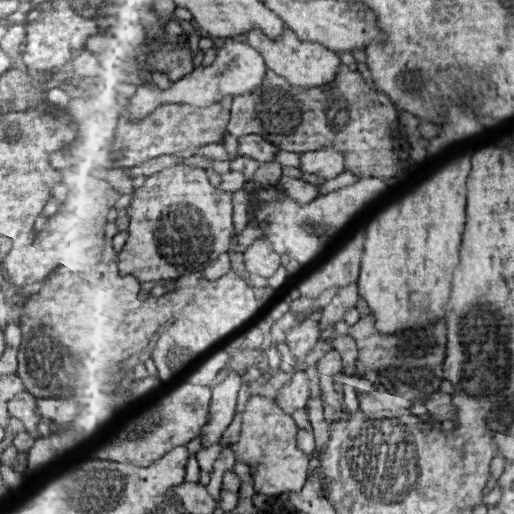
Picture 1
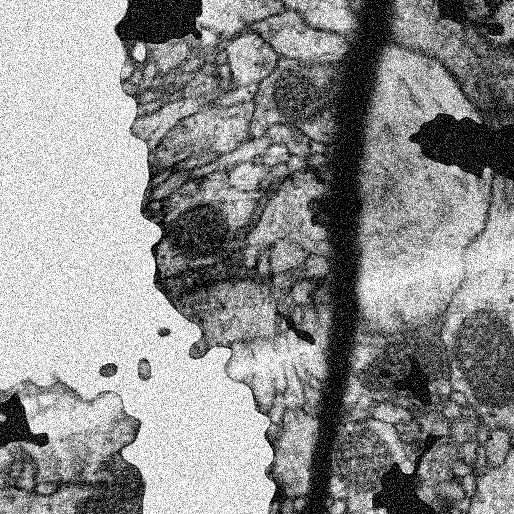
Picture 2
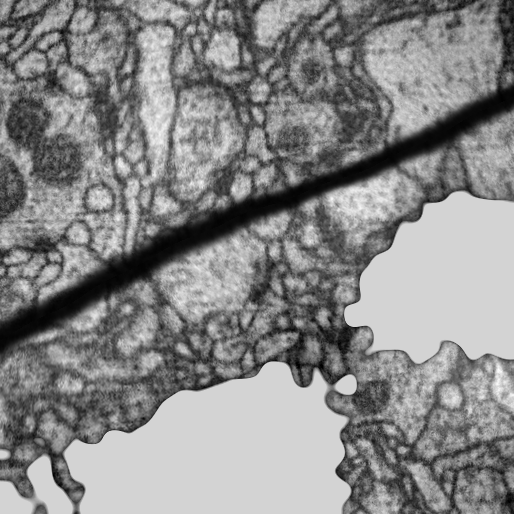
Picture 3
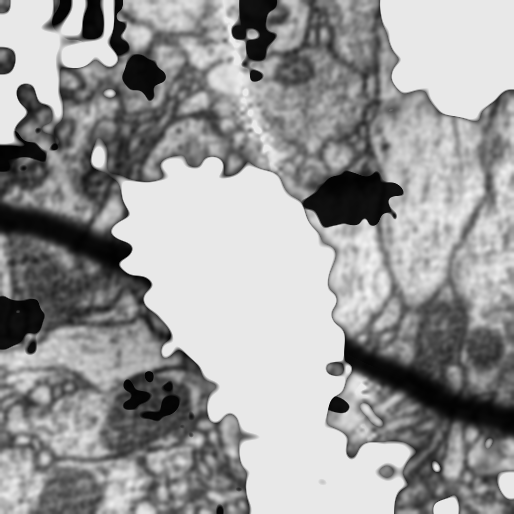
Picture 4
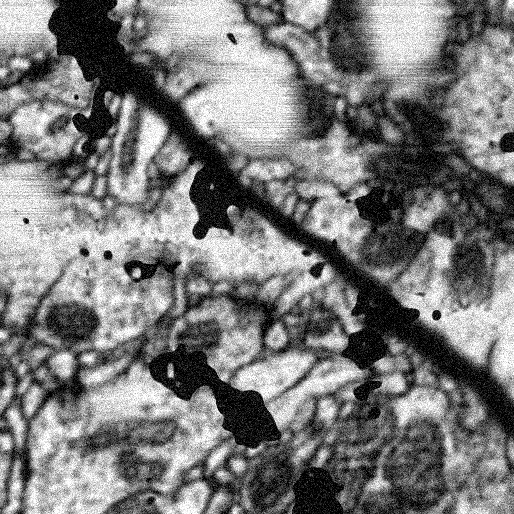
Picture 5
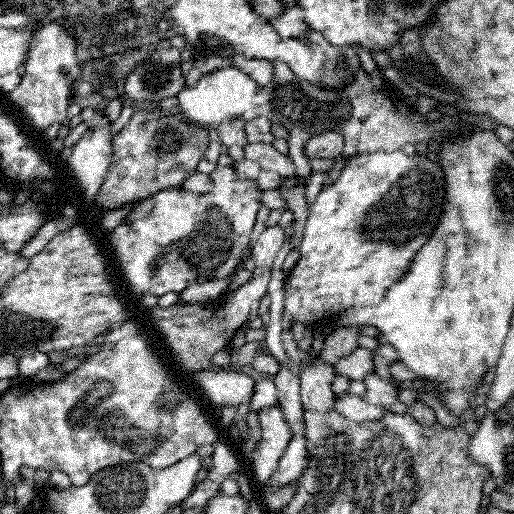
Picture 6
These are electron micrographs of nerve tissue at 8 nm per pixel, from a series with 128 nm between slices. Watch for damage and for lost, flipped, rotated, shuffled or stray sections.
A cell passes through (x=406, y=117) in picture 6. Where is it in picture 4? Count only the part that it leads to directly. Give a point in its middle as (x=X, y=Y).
(x=317, y=101)

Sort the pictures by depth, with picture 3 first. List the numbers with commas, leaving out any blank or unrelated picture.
3, 4, 2, 1, 6, 5

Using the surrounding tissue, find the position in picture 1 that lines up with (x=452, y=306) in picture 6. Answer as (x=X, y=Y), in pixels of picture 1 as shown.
(x=403, y=272)

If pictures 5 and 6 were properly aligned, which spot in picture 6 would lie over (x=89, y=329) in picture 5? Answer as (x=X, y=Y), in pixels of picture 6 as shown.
(x=40, y=336)

